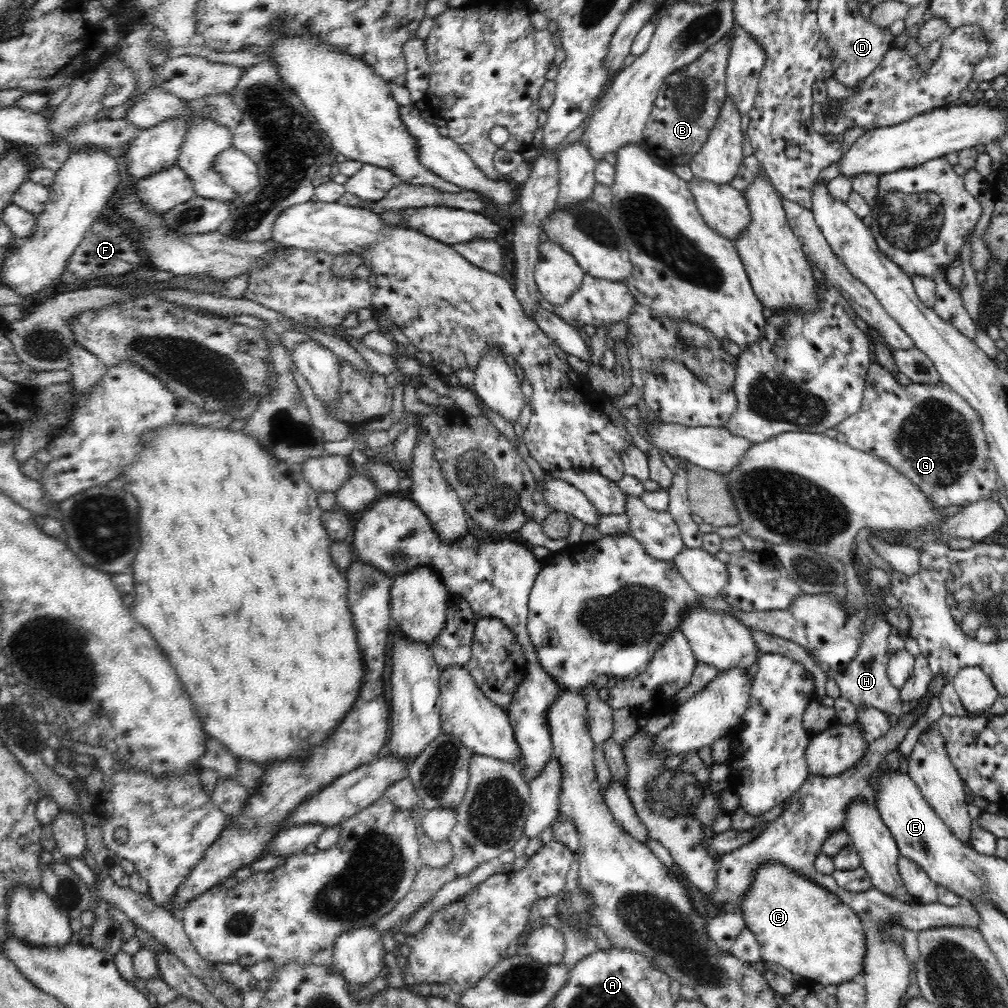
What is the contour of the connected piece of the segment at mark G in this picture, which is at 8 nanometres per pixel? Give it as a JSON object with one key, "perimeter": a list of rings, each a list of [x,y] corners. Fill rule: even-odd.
{"perimeter":[[[871,363],[860,410],[837,424],[835,429],[838,434],[846,436],[848,447],[874,456],[898,470],[936,509],[954,505],[964,508],[981,501],[999,502],[997,470],[992,463],[980,419],[968,403],[942,381],[902,385],[878,363]]]}

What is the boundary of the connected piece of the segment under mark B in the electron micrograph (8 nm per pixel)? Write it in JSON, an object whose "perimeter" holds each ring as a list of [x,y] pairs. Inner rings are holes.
{"perimeter":[[[722,38],[716,45],[689,65],[670,74],[659,93],[643,128],[642,143],[649,154],[665,166],[689,164],[706,142],[708,133],[720,116],[727,95],[726,68],[733,40]]]}

